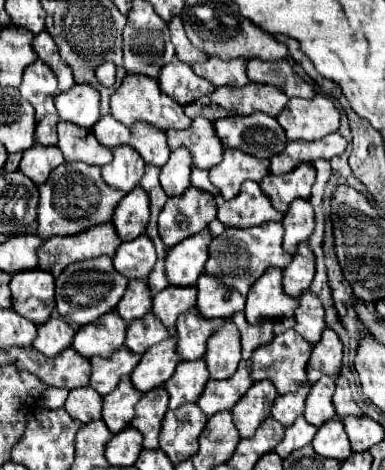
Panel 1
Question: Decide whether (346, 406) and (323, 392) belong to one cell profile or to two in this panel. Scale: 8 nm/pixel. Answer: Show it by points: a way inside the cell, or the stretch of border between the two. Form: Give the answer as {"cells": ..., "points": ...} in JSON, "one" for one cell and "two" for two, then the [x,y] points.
{"cells":"two","points":[[335,379],[336,389],[332,400],[337,412],[337,417]]}

